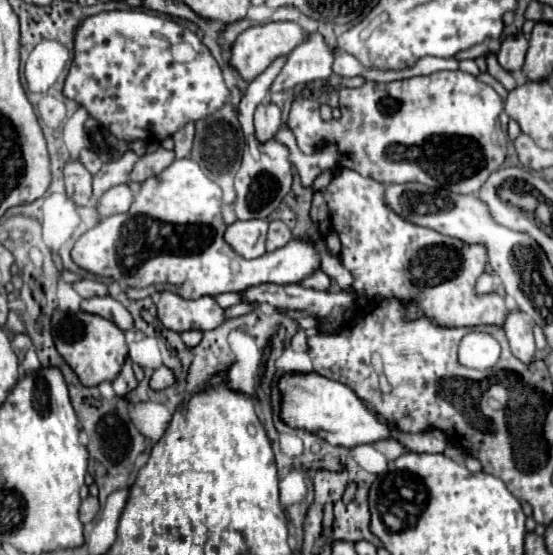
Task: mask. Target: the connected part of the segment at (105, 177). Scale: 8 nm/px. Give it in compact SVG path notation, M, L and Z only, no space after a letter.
M128 150L120 160L104 164L98 170L98 174L94 174L94 200L98 200L108 188L128 182L136 160L138 160L138 156Z

